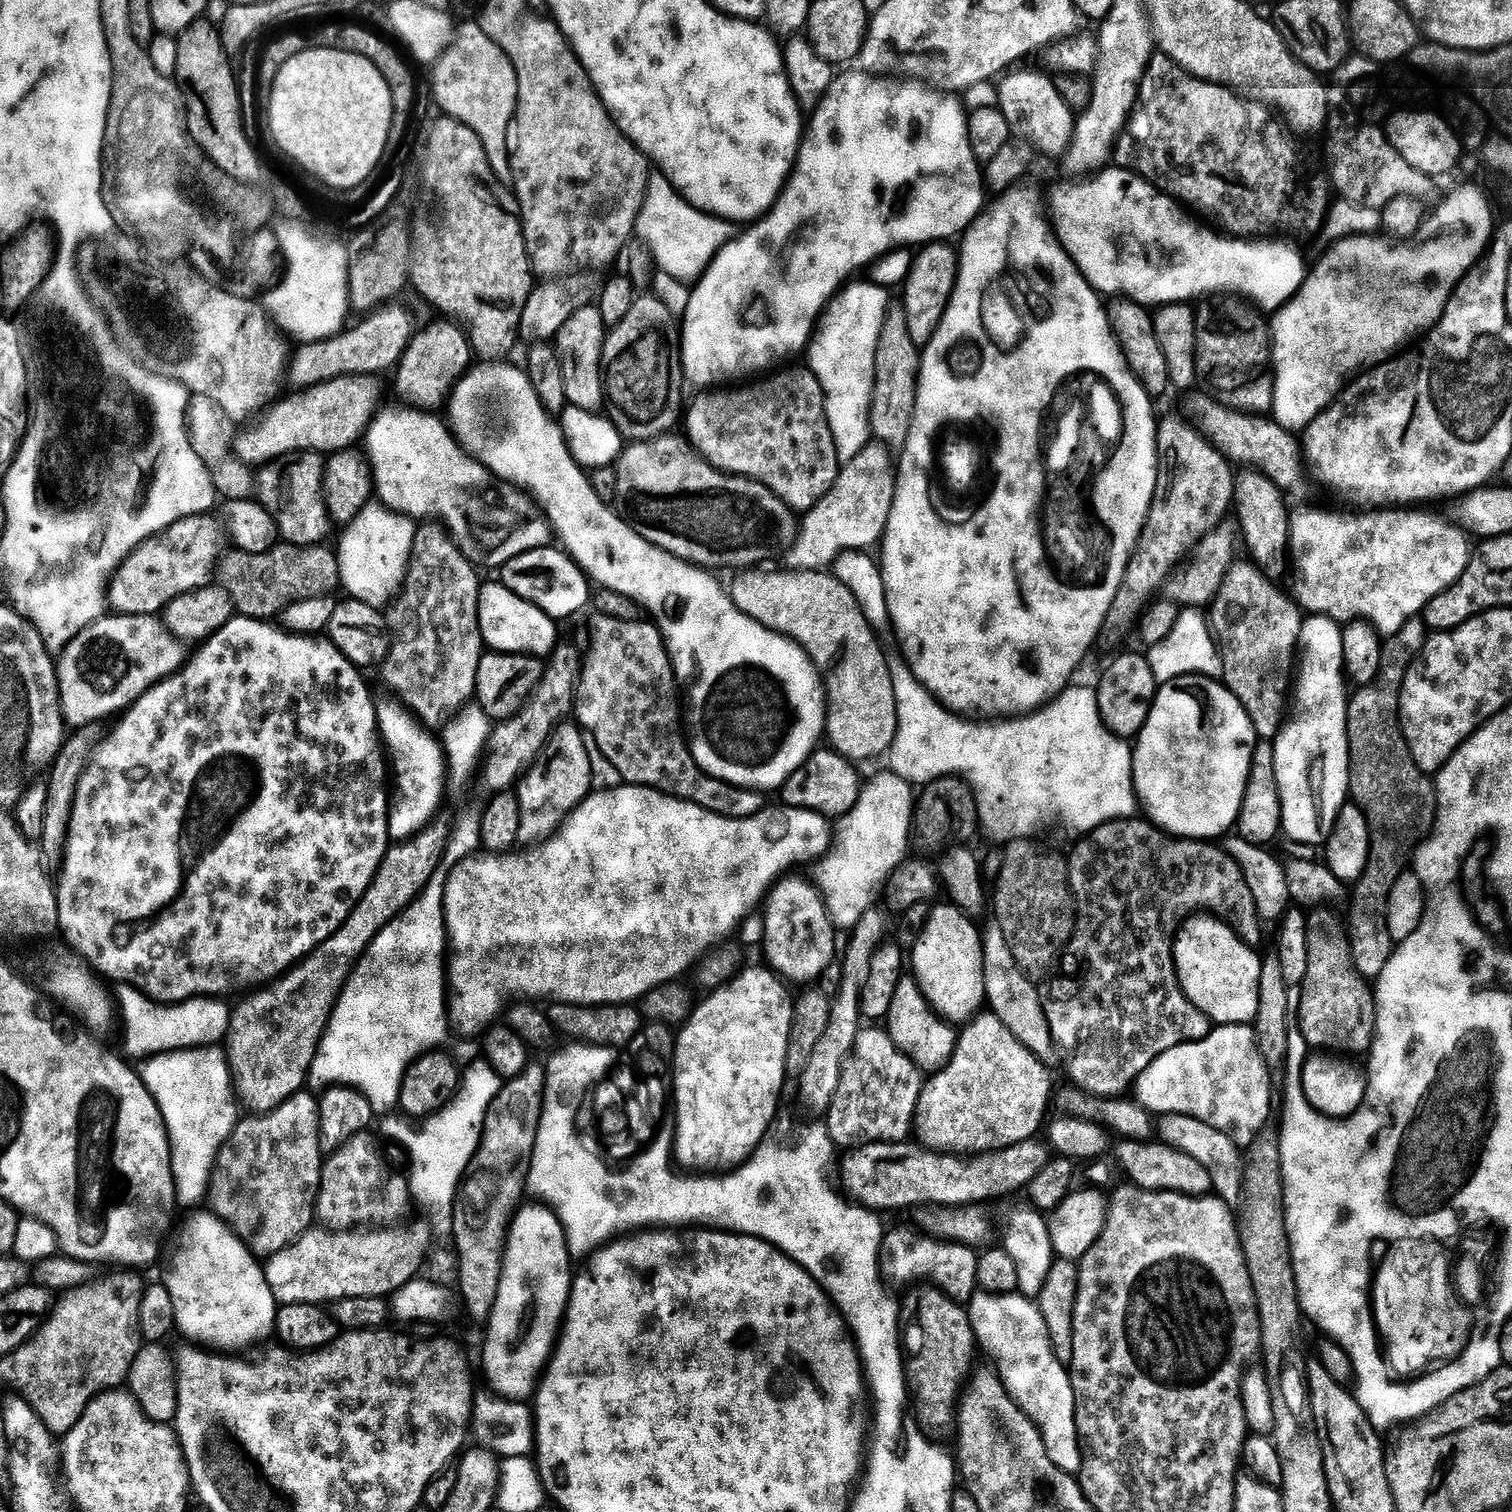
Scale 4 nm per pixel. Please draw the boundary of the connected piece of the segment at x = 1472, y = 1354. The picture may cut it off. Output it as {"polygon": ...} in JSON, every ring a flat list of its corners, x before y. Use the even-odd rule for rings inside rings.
{"polygon":[[1497,1315,1496,1318,1498,1320,1492,1320,1494,1326,1490,1330,1482,1330,1486,1334,1476,1336,1476,1340,1472,1342,1464,1360,1460,1360,1456,1366,1452,1366,1440,1374,1432,1374,1430,1378,1426,1378,1428,1368,1424,1368,1424,1370,1412,1374,1412,1378,1398,1378,1398,1382,1392,1384,1388,1374,1384,1376,1382,1364,1380,1364,1380,1368,1376,1368,1376,1372,1372,1372,1372,1368,1355,1368,1354,1383,1356,1382,1356,1388,1354,1387,1354,1395,1361,1410,1365,1412,1367,1408,1376,1408,1376,1412,1372,1412,1372,1416,1376,1416,1376,1423,1371,1427,1376,1430,1384,1430,1391,1424,1402,1423,1403,1420,1406,1422,1419,1421,1420,1418,1416,1412,1423,1412,1428,1416,1424,1408,1429,1408,1432,1413,1435,1412,1436,1409,1432,1407,1432,1404,1439,1408,1441,1404,1459,1396,1468,1388,1475,1388,1491,1372,1495,1372,1497,1368,1501,1367,1500,1335,1506,1331,1506,1325,1500,1321,1500,1316],[1413,1385,1416,1385,1416,1388,1412,1388],[1412,1392,1416,1392,1416,1396,1412,1396],[1412,1408,1416,1408,1416,1412,1412,1412]]}

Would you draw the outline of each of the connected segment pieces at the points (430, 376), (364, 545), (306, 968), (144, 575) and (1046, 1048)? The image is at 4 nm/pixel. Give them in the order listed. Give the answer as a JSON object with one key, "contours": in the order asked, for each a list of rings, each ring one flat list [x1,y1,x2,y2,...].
{"contours":[[[442,321,444,322,436,322,424,332,417,331,413,335,396,370,399,390,412,399,409,401,422,408,434,408,432,406,440,402,442,404,451,388,469,370,474,360,474,351,466,332,451,321]],[[370,502,367,506,359,512,358,515,354,519,352,519,351,524,347,525,343,529,344,537,340,540,340,548,338,547,338,559,340,561,340,578,342,581,343,591,348,591,347,595,351,597,353,600,361,600,363,604,367,604,369,606,382,606,387,605,389,601,396,596,396,594,400,591,400,589,404,585,405,573,409,567,409,560,412,557,412,543,415,540,415,534,417,532,417,525,413,523,409,517,400,515,397,512,393,512,388,507,385,507,384,504,380,502]],[[356,905,350,918,311,955,290,968,279,980,273,981,271,986,247,995,250,997,233,1007,226,1039,226,1051,233,1081,245,1087,242,1092,239,1091,238,1098,242,1104,244,1102,248,1108,247,1111,258,1111,262,1114,271,1112,282,1101,288,1100,294,1093,305,1087,316,1050,316,1046,306,1046,306,1044,310,1044,312,1038,320,1040,328,1025,338,995,351,974,351,963,336,962,336,960,353,959,352,961,355,961,363,954,360,948,360,907]],[[211,515,188,516,170,525,168,529,147,539,139,545,125,561,118,571,122,574,120,584,116,581,114,587,114,602,110,608,119,615,159,615,166,605,190,591,199,590,209,585,220,556,218,540,221,536,219,521]],[[994,918,989,919,987,926,984,926,982,939,984,993,987,1005,991,1006,989,1009,1046,1067,1054,1068,1060,1054,1051,1036,1044,1012,1044,998,1037,990,1037,983,1018,966,1000,922]]]}

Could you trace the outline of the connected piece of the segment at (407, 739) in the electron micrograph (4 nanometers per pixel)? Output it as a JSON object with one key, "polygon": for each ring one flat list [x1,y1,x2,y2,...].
{"polygon":[[398,706,379,709,379,735,387,751,389,748,396,755,396,768,404,779,396,792,396,801,391,801,388,817,391,839,403,842,427,828,437,815,436,807,444,796,444,780,446,782,445,751,435,735,425,731,407,711]]}

